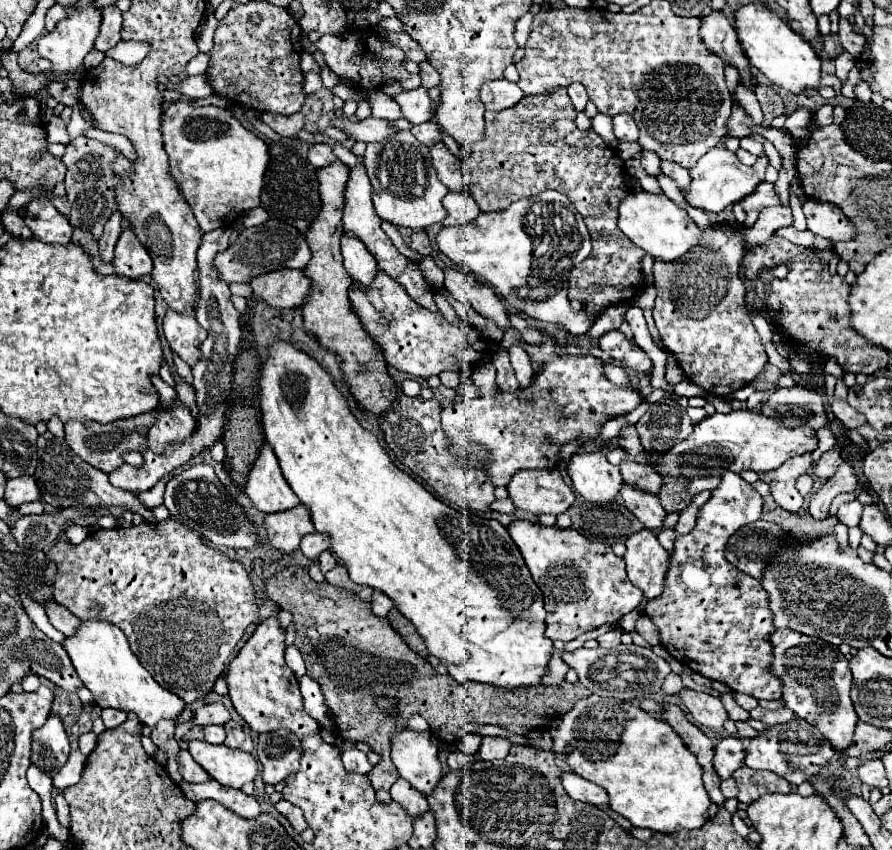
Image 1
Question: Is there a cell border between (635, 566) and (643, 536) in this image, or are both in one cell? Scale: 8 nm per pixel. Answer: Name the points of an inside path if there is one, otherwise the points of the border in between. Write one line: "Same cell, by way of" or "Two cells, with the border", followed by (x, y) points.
Same cell, by way of (632, 545)

